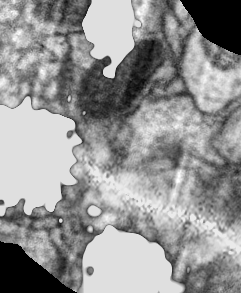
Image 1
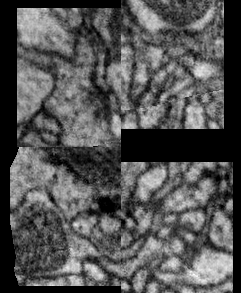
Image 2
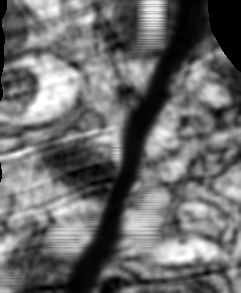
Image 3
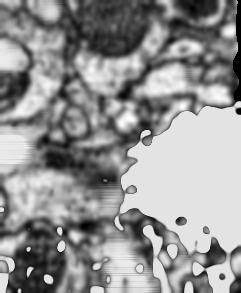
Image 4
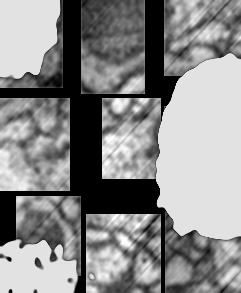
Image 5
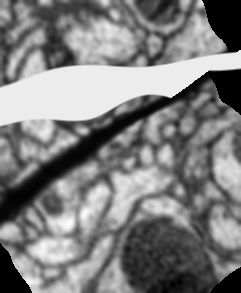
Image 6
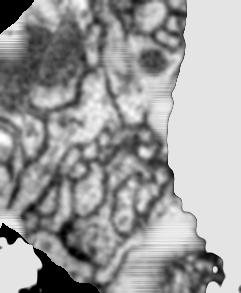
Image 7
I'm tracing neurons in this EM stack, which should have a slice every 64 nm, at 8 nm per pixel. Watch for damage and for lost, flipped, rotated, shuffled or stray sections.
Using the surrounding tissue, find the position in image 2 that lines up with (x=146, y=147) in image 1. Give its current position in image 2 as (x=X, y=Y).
(x=109, y=121)

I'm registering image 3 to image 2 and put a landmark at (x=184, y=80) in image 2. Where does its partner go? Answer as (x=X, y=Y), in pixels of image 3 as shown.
(x=188, y=88)

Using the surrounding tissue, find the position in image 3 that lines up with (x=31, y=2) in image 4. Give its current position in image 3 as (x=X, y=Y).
(x=68, y=13)

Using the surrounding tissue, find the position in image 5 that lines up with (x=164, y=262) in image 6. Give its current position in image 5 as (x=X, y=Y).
(x=119, y=22)

